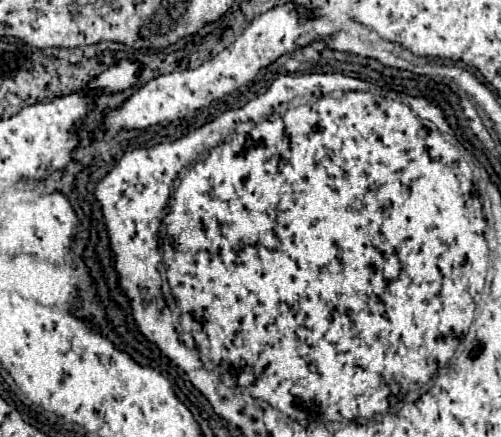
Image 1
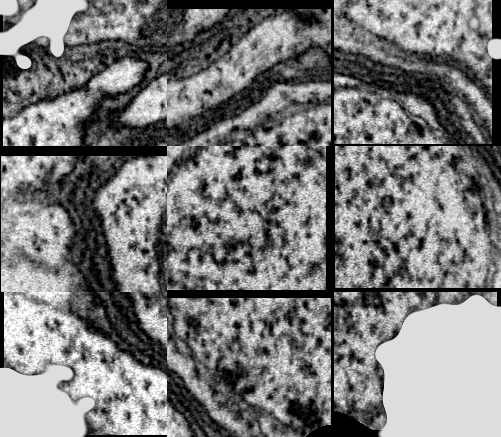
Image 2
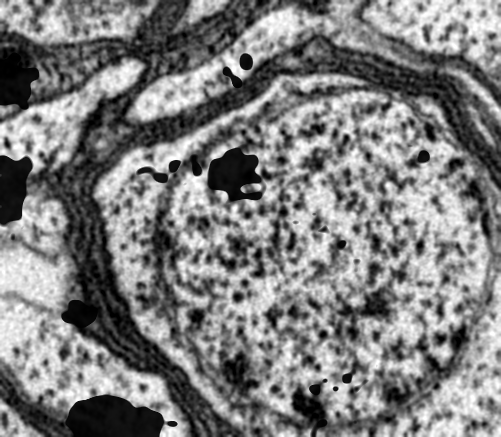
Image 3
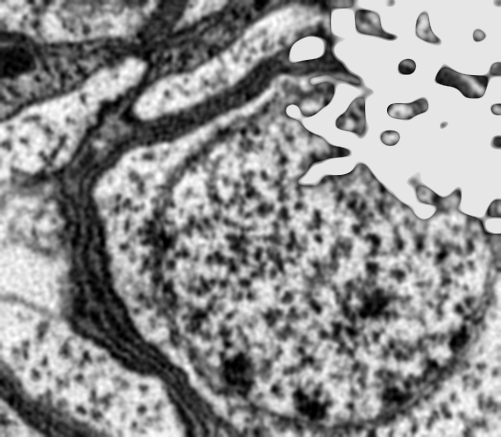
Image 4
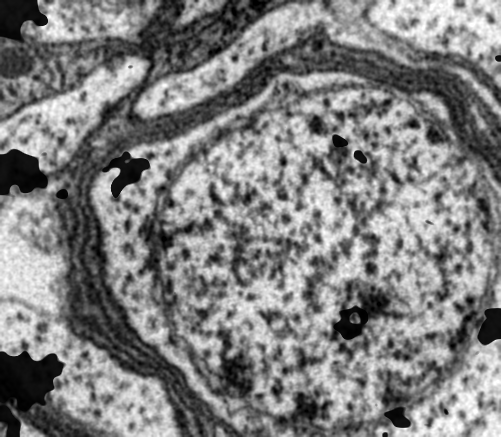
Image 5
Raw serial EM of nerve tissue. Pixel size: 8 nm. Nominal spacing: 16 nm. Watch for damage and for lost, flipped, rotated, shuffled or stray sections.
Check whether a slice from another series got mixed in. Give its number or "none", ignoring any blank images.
none

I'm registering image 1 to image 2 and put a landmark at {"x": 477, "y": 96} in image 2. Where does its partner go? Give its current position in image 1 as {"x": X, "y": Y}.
{"x": 487, "y": 98}

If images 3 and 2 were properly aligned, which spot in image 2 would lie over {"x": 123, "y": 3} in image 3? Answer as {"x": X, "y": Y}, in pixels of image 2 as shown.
{"x": 125, "y": 2}

